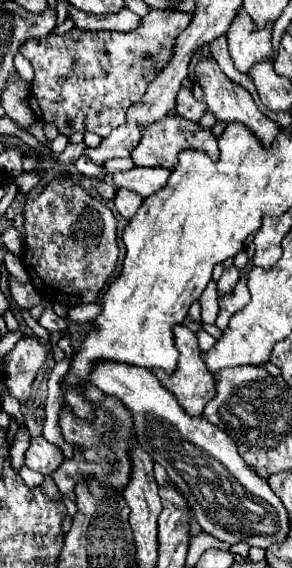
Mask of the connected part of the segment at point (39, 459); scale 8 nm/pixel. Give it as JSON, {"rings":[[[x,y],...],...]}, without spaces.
{"rings":[[[44,436],[30,438],[30,446],[26,450],[26,466],[44,476],[54,472],[64,460],[62,450],[56,444],[50,444]]]}

